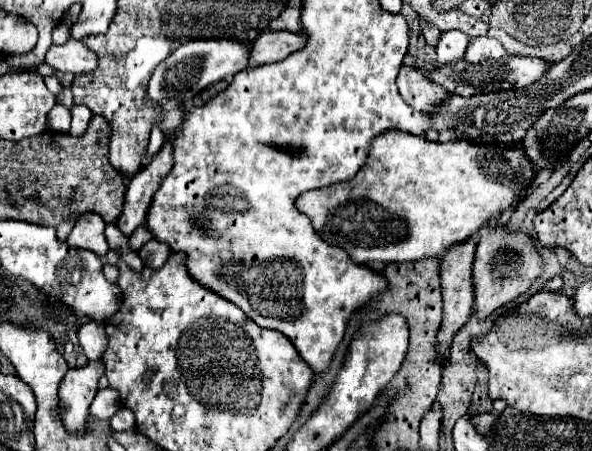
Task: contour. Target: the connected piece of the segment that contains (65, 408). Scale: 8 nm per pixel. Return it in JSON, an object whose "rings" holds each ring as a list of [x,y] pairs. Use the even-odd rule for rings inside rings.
{"rings":[[[89,361],[85,367],[69,369],[59,385],[59,415],[73,433],[85,427],[89,405],[97,393],[97,381],[103,371],[101,361]]]}

